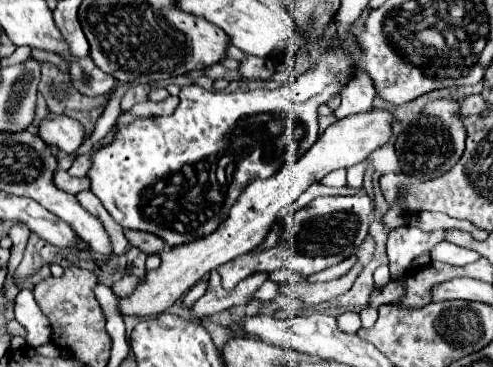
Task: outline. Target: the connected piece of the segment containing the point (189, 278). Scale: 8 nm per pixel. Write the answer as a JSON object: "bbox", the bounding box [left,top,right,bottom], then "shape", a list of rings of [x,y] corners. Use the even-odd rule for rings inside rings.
{"bbox":[119,109,393,315],"shape":[[[371,109],[369,113],[357,113],[349,115],[345,119],[335,121],[329,125],[315,145],[299,157],[293,165],[285,165],[281,171],[277,171],[269,179],[257,179],[253,181],[245,193],[239,197],[237,205],[233,205],[229,219],[215,231],[211,237],[205,237],[201,241],[193,241],[189,245],[181,245],[169,251],[161,253],[161,267],[155,271],[147,271],[143,277],[145,281],[137,287],[137,291],[129,297],[123,297],[119,303],[119,311],[123,315],[159,315],[167,307],[171,307],[179,297],[183,297],[201,277],[205,277],[211,269],[237,259],[241,253],[253,251],[257,245],[263,243],[267,231],[277,219],[277,213],[283,207],[289,207],[293,201],[299,199],[299,195],[313,183],[321,181],[327,173],[335,169],[347,169],[355,163],[365,161],[375,149],[383,147],[391,139],[393,131],[393,113],[387,109]]]}

